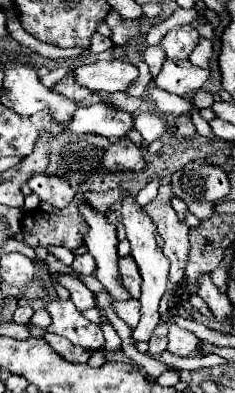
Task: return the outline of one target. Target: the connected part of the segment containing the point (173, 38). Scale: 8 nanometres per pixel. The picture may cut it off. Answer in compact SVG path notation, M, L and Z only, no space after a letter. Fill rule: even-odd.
M183 24L183 26L171 28L163 36L159 46L163 48L167 60L187 60L193 48L197 46L197 40L199 40L199 32L195 30L195 26Z

